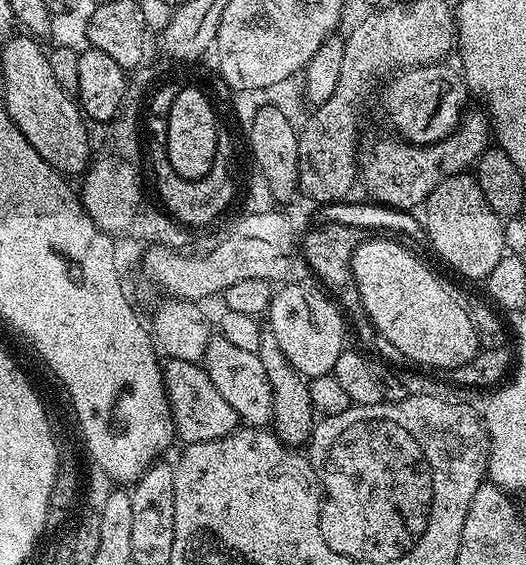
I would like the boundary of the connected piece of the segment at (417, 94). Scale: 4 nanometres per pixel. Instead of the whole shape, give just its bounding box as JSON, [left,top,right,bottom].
[384,62,469,145]

